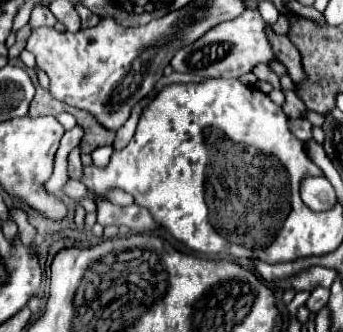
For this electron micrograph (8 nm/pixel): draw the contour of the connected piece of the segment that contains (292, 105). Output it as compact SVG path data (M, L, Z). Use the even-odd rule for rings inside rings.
M282 87L282 93L284 93L284 97L286 97L286 103L284 103L284 113L288 115L288 117L302 117L302 111L306 111L306 107L302 105L302 101L296 97L296 93L294 91L290 91L290 89L286 89L286 87Z

